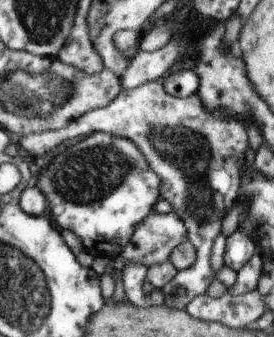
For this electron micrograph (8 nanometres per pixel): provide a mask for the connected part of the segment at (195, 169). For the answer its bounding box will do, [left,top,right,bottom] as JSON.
[17,79,249,308]

